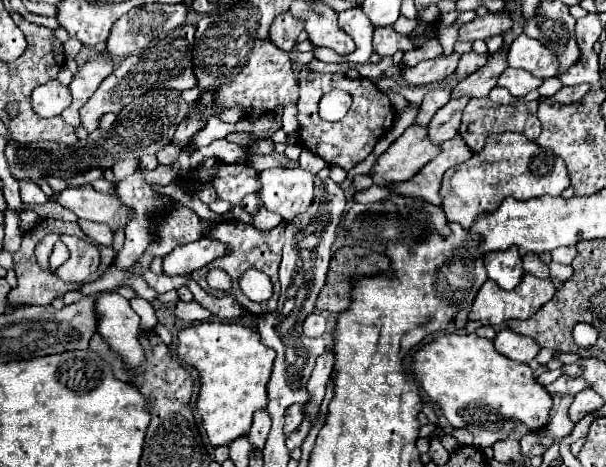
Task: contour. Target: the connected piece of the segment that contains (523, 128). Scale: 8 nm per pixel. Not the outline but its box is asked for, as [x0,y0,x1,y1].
[459,99,541,151]

